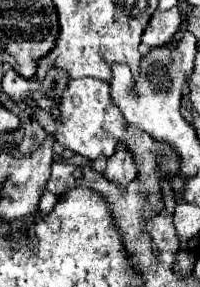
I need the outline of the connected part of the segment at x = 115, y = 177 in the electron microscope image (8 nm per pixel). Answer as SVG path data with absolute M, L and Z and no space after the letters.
M118 145L118 151L114 153L114 157L108 159L108 165L104 169L104 177L112 183L116 183L118 187L126 189L128 183L136 177L136 165L132 155L124 149L124 145Z

